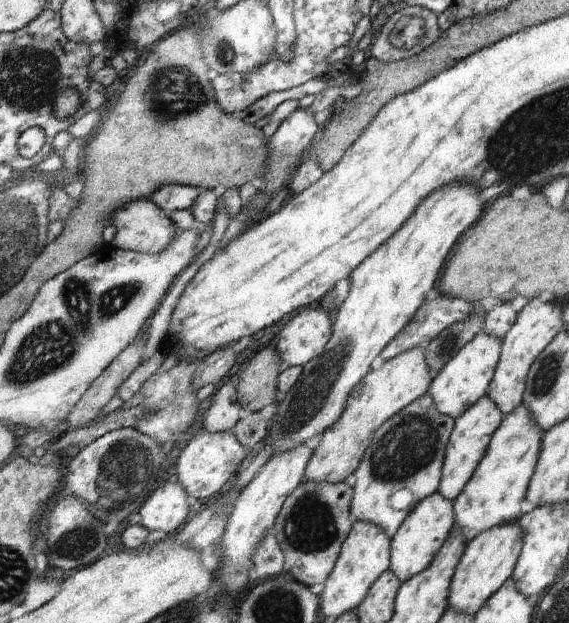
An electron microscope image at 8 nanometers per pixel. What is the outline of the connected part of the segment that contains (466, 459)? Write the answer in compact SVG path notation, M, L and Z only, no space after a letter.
M487 394L479 399L465 414L456 420L450 444L446 448L446 460L442 468L442 482L439 492L450 501L455 501L462 494L467 483L473 478L490 447L491 439L504 419L504 412Z

